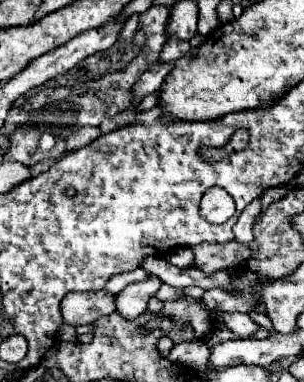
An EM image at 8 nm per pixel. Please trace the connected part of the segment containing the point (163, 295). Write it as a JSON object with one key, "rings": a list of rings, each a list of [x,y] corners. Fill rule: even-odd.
{"rings":[[[163,283],[163,287],[155,293],[155,297],[159,299],[159,301],[177,301],[177,299],[183,299],[185,297],[185,293],[181,291],[181,289],[175,289],[175,287],[169,287],[169,285],[165,285]]]}

